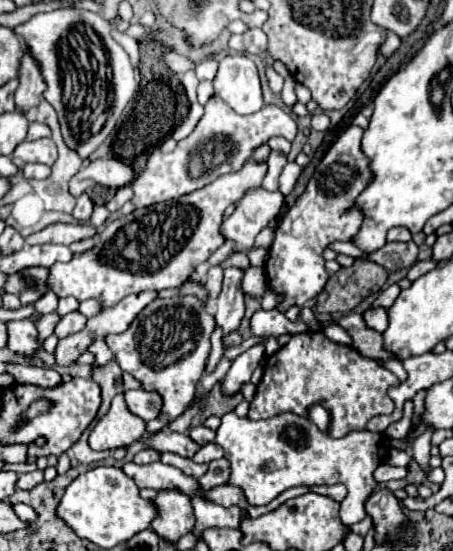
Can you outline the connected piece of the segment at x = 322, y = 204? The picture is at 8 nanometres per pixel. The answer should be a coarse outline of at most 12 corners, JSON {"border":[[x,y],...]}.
{"border":[[352,125],[316,167],[268,249],[278,307],[330,277],[324,249],[352,241],[374,173]]}

